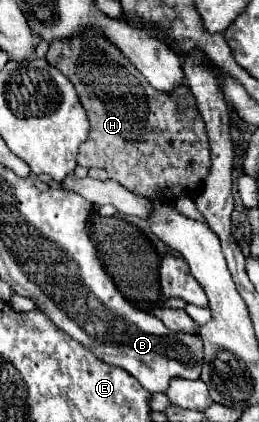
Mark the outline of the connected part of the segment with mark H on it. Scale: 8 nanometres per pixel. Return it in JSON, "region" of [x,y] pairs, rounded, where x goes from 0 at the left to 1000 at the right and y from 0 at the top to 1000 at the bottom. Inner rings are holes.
{"region":[[[324,69],[270,97],[201,97],[178,140],[286,197],[340,268],[347,315],[309,344],[301,391],[402,400],[425,424],[541,467],[595,467],[618,448],[680,476],[703,457],[741,462],[780,438],[811,405],[811,348],[726,206],[695,201],[672,225],[625,225],[371,69]]]}

